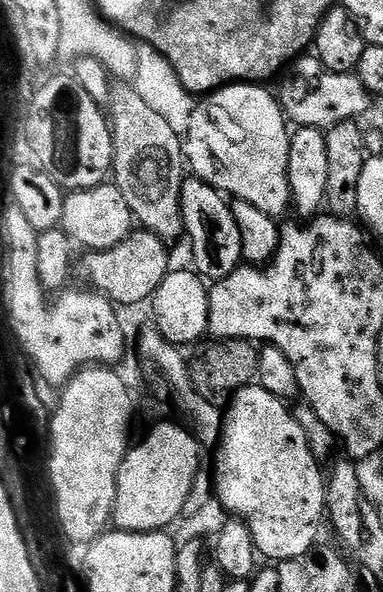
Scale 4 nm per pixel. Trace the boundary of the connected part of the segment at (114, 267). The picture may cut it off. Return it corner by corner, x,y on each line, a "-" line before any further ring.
143,229
133,230
121,243
114,245
105,251
88,251
85,259
78,263
78,275
85,279
87,286
95,291
97,295
104,295
113,305
121,308
132,307
135,303
147,304
152,296
156,294
158,285
162,285
164,278
168,276
170,264
168,264
169,244
158,238
154,233

